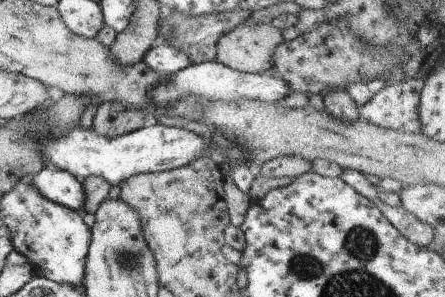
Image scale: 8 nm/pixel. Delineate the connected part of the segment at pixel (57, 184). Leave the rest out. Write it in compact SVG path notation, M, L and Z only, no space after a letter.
M43 168L29 179L29 186L33 186L46 200L65 206L68 210L77 212L84 206L86 197L82 182L62 169Z

